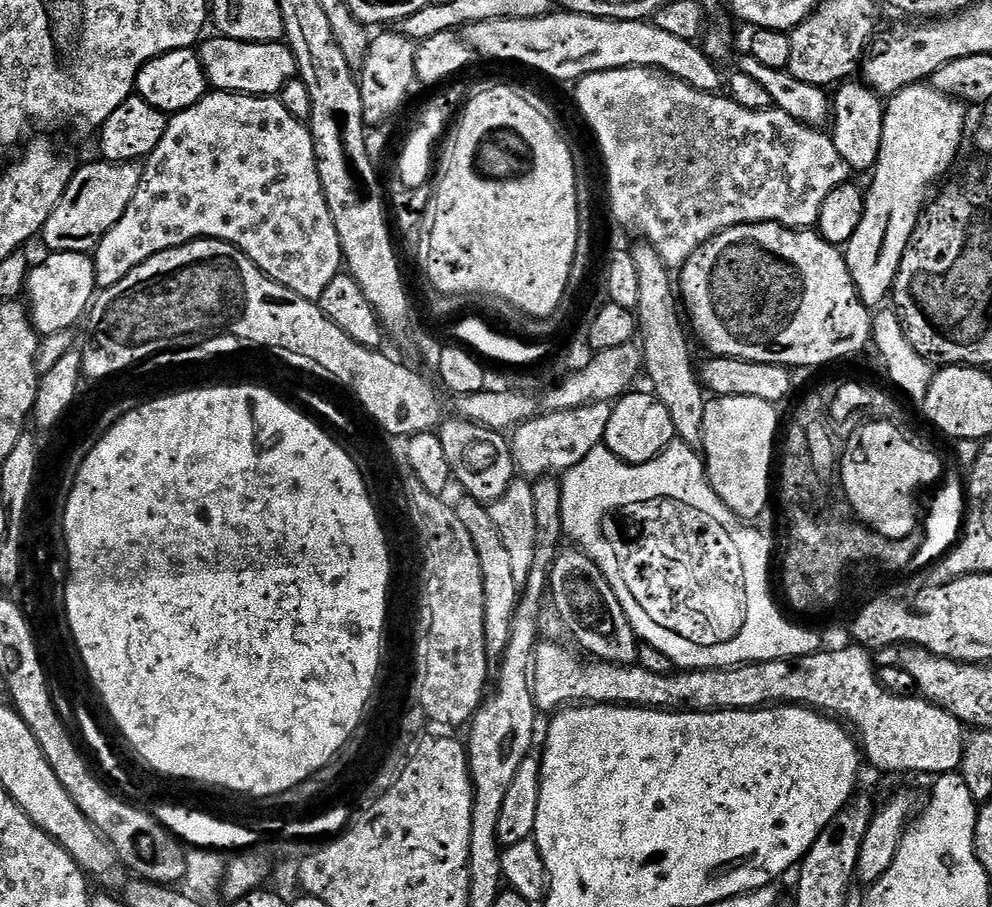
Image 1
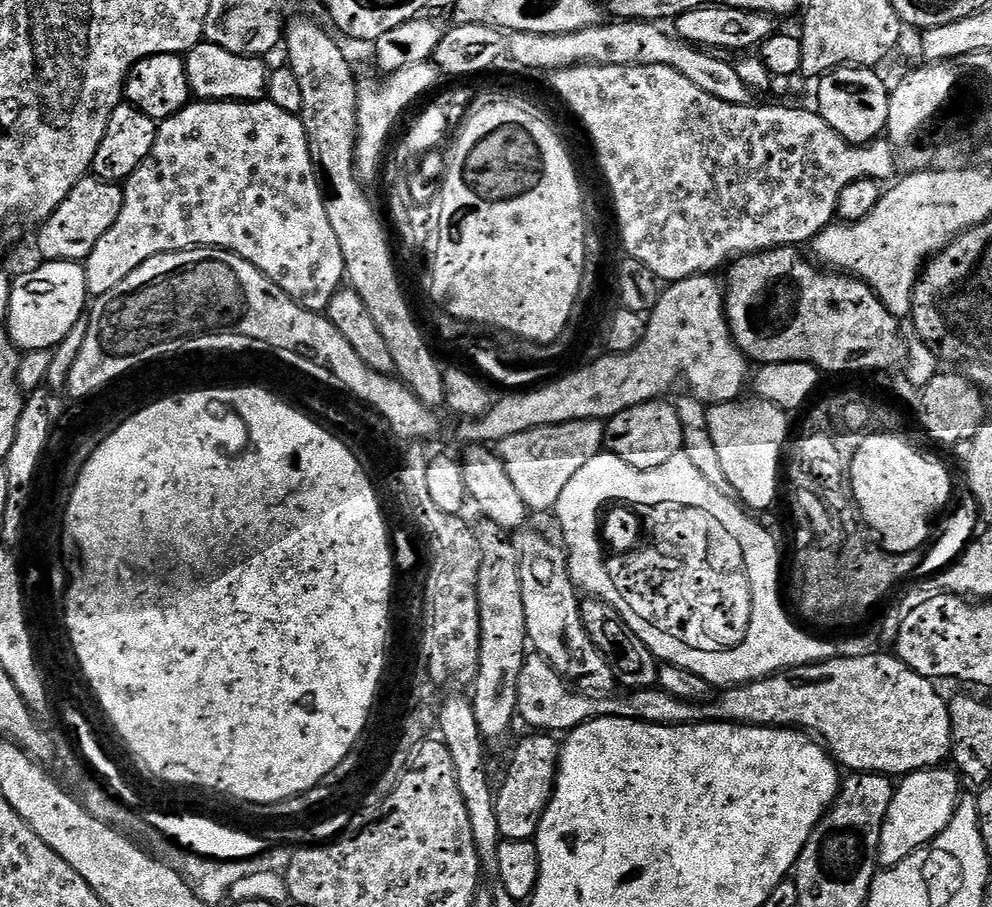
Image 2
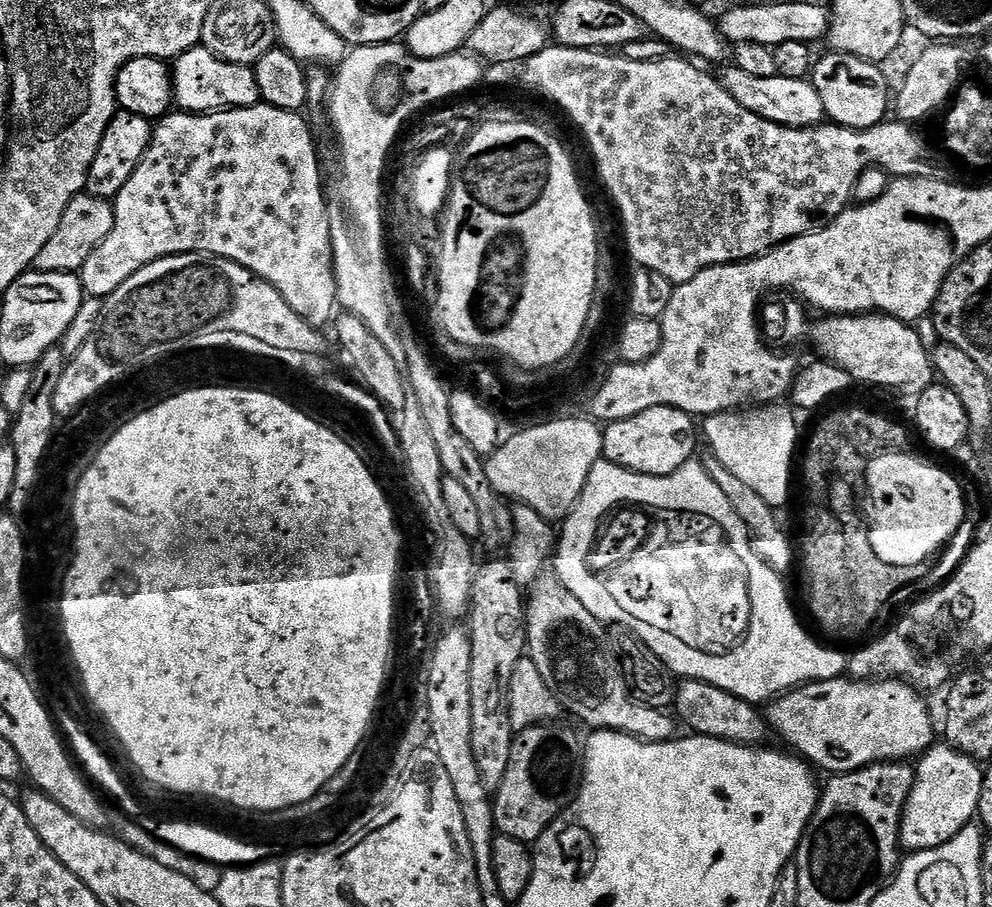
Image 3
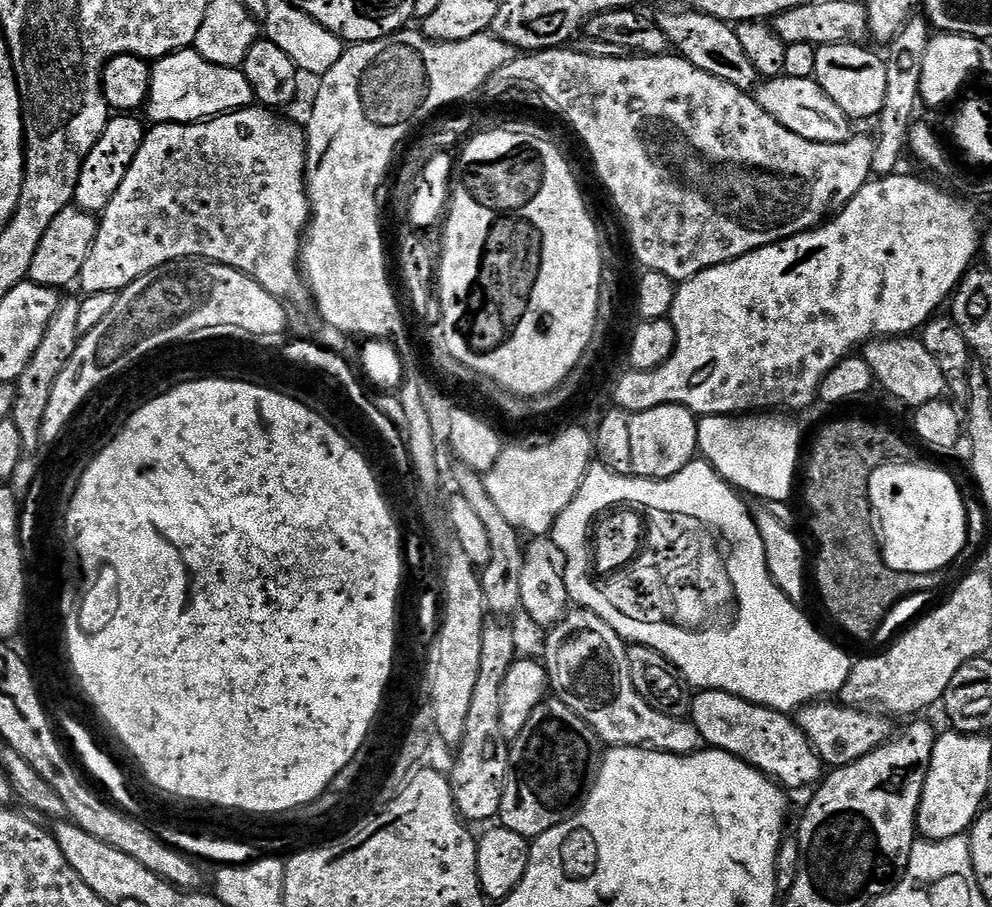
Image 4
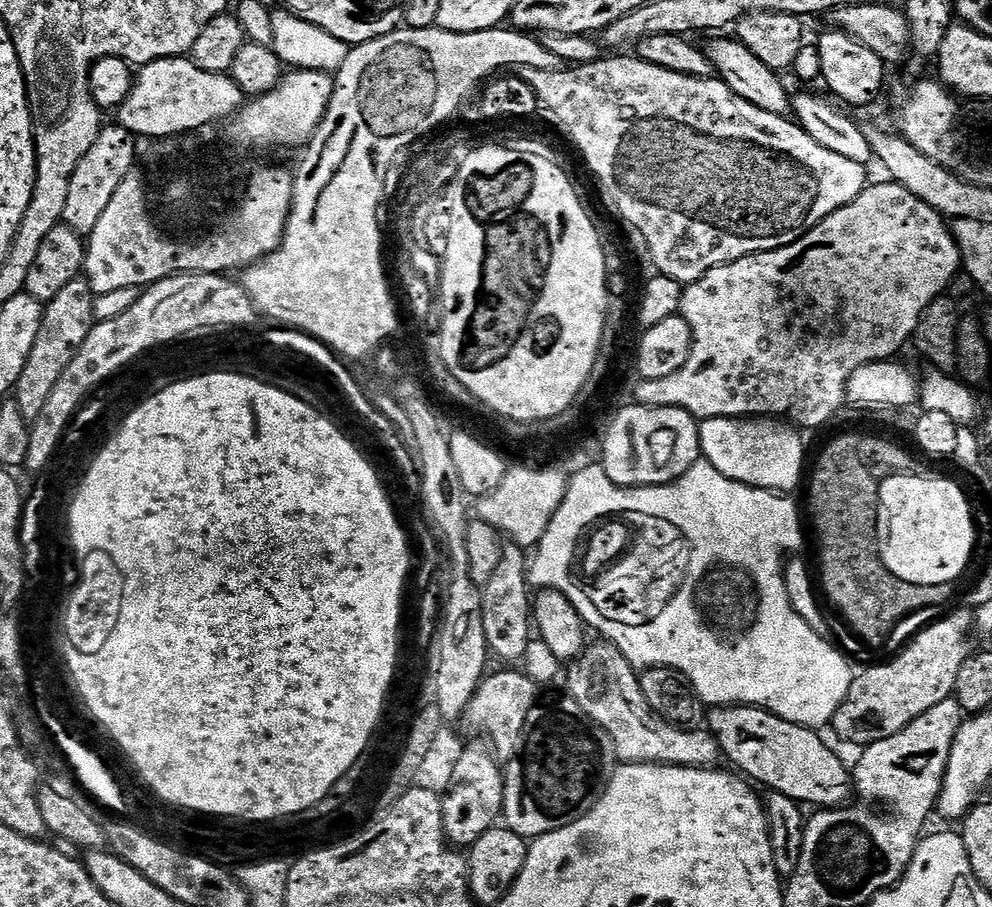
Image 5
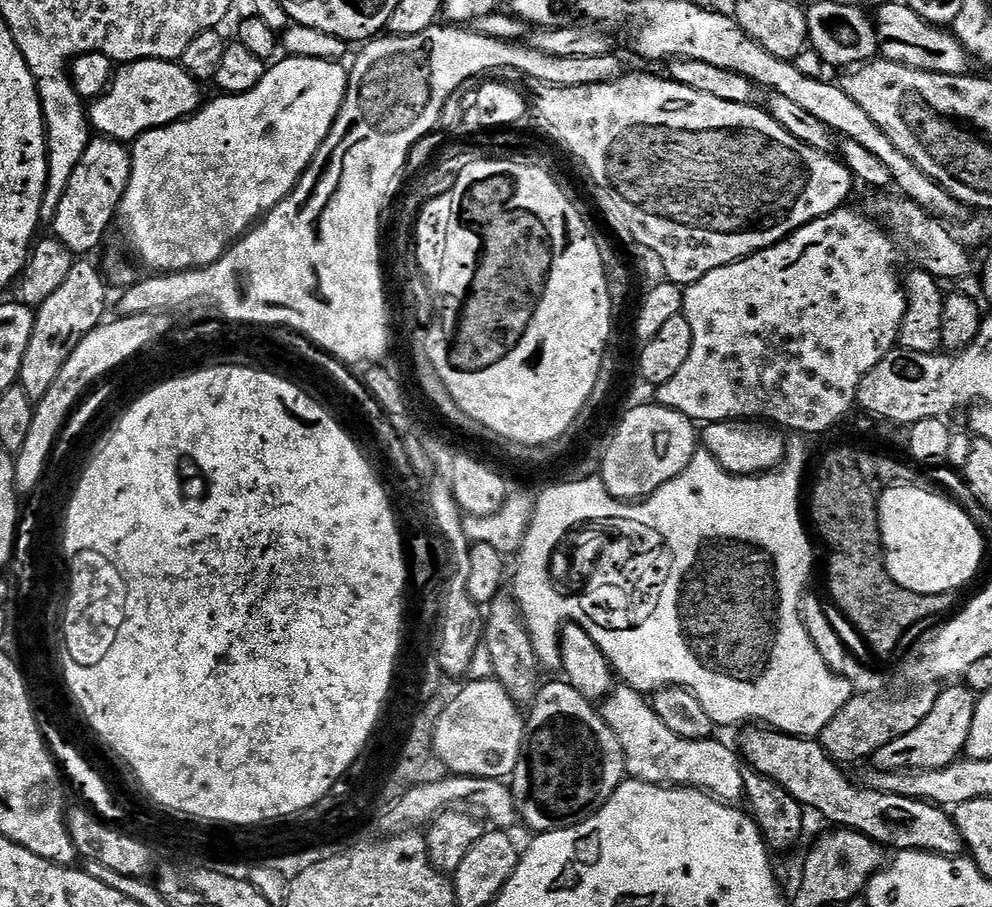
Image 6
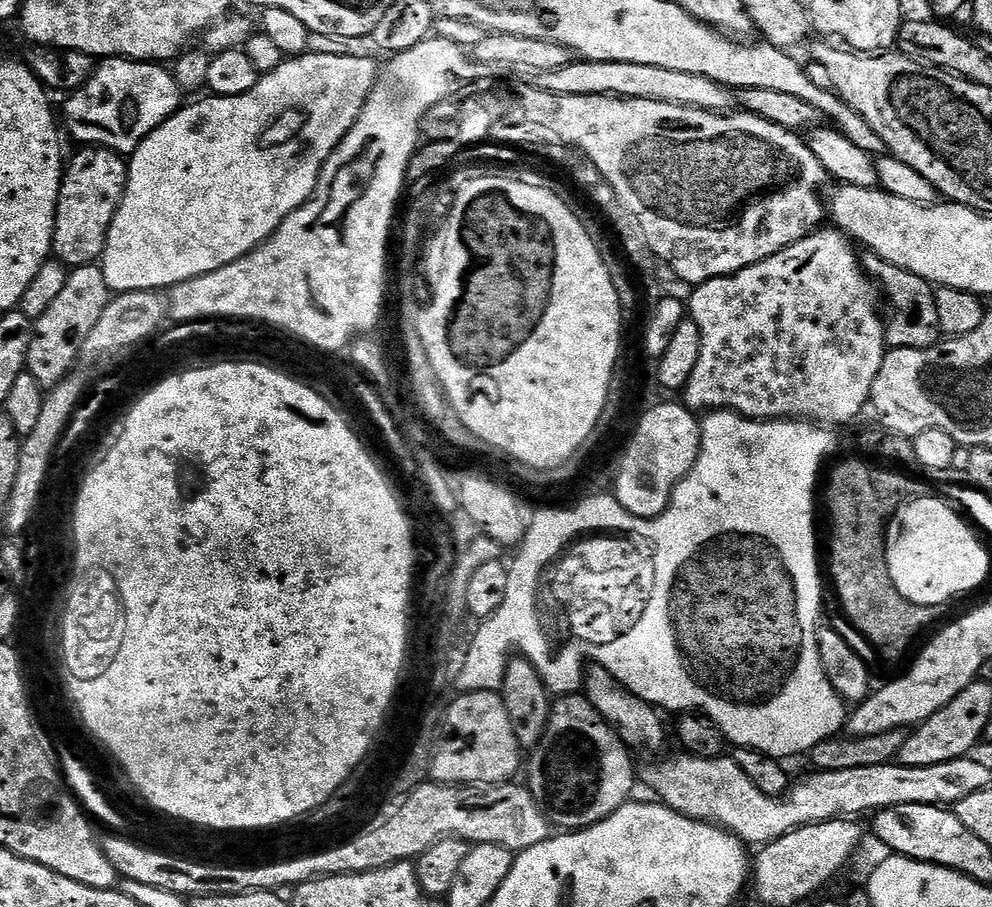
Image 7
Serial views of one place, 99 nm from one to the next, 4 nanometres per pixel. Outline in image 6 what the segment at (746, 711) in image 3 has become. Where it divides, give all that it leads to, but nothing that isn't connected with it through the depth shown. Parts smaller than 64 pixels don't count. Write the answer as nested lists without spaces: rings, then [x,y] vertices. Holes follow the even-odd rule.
[[[748,726],[743,729],[738,743],[738,752],[743,763],[758,770],[758,774],[766,774],[778,786],[782,786],[804,805],[805,809],[817,812],[829,820],[829,825],[837,828],[849,828],[860,832],[863,836],[869,836],[875,844],[879,844],[885,850],[896,848],[900,852],[932,852],[935,856],[959,857],[965,851],[964,839],[958,830],[955,819],[948,816],[943,807],[937,806],[926,800],[916,800],[913,796],[899,796],[889,792],[879,792],[867,786],[855,784],[847,776],[845,769],[837,764],[826,754],[826,750],[816,738],[797,738],[786,736],[775,730],[769,730],[764,726]]]

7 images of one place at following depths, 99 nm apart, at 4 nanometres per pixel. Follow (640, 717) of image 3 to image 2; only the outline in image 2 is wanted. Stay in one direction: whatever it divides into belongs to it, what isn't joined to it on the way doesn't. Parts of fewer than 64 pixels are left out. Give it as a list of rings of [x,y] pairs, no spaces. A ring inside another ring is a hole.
[[[520,530],[513,535],[512,541],[514,546],[518,550],[518,566],[520,567],[520,573],[522,574],[522,603],[526,610],[526,630],[528,631],[528,643],[534,649],[535,655],[546,658],[552,663],[552,669],[562,677],[562,679],[568,681],[572,685],[573,689],[578,692],[583,692],[589,696],[603,696],[613,691],[612,687],[617,687],[618,681],[616,673],[613,672],[610,665],[608,665],[608,659],[598,650],[598,646],[594,646],[594,642],[590,638],[590,634],[586,630],[586,626],[582,620],[582,614],[580,613],[580,601],[581,597],[576,596],[578,593],[577,585],[572,583],[572,575],[568,572],[568,554],[567,551],[559,543],[551,544],[546,537],[540,532],[528,532],[529,530]]]

